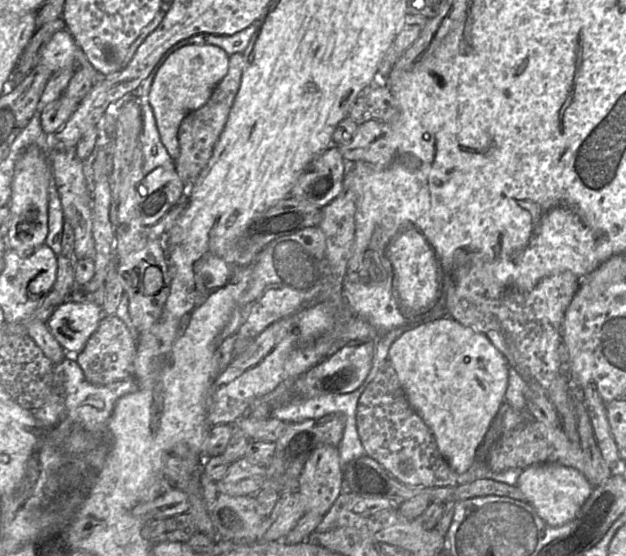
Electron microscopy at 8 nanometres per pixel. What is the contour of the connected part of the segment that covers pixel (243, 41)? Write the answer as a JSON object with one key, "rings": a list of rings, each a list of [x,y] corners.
{"rings":[[[251,24],[245,29],[236,32],[232,35],[199,33],[188,38],[188,41],[186,43],[177,47],[174,51],[176,51],[182,46],[189,44],[200,44],[200,45],[209,44],[222,48],[229,56],[232,55],[233,53],[243,53],[243,51],[248,46],[252,35],[256,31],[256,28],[257,26],[255,24]]]}

